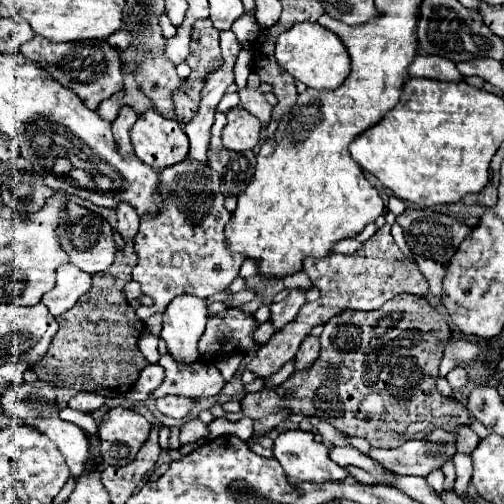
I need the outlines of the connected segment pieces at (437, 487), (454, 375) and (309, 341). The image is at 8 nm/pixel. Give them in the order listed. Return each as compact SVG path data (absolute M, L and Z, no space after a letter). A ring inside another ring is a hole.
M438 469L435 470L434 472L431 472L426 479L430 487L432 487L438 493L438 495L441 496L441 493L444 489L443 483L445 480L442 470Z
M462 367L452 369L452 371L446 375L446 379L448 379L448 383L450 383L452 391L458 391L458 389L466 387L466 383L468 383L468 375L466 375L466 371L464 371Z
M308 335L298 353L296 353L296 369L304 369L304 367L310 367L316 359L318 359L318 351L320 351L320 339L314 337L314 335Z

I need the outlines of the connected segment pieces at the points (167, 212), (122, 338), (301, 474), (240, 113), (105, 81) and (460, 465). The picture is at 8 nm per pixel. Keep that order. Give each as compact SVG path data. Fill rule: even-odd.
M184 159L172 167L162 169L158 191L164 205L156 215L146 213L144 217L140 217L140 229L134 237L134 249L140 261L132 271L132 279L142 285L144 295L154 299L154 305L148 309L148 313L162 313L164 307L168 307L170 299L180 293L210 297L218 291L224 291L238 277L240 265L244 263L244 255L232 253L226 245L224 227L230 223L232 213L224 207L226 197L220 193L220 177L208 163Z
M78 301L68 313L62 313L56 321L60 329L54 335L48 353L44 355L44 359L40 359L40 363L34 365L34 369L38 375L58 377L60 387L56 399L60 403L66 403L72 395L82 391L98 393L102 397L120 397L134 387L140 371L148 367L146 357L138 349L138 339L144 331L144 323L136 315L134 307L114 305L110 307L110 311L82 309L82 303Z
M286 429L274 439L274 457L280 461L284 467L290 483L300 483L300 481L312 481L312 483L324 483L330 479L342 481L348 473L344 467L334 463L328 455L328 447L316 441L314 433L310 431L300 431L300 429Z
M234 107L226 113L228 123L222 129L222 145L232 151L254 149L260 141L260 121L250 115L244 107Z
M36 35L28 43L24 43L20 51L26 59L44 65L44 69L48 69L52 79L58 79L58 83L74 91L88 109L96 109L100 101L108 99L124 85L120 55L106 41L92 39L92 41L76 41L76 43L52 43Z
M456 453L454 457L454 465L456 465L456 493L462 497L468 483L470 483L470 477L472 477L472 463L470 463L470 455L468 453Z

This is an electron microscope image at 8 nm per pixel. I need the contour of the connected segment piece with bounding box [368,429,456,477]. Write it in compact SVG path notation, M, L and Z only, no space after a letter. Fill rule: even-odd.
M434 429L426 439L420 441L408 441L402 447L396 449L370 449L370 457L374 461L378 461L380 465L384 465L386 469L398 473L398 475L422 475L426 477L430 471L442 467L446 463L448 455L456 453L456 443L454 443L456 433L452 431L442 431L442 429Z

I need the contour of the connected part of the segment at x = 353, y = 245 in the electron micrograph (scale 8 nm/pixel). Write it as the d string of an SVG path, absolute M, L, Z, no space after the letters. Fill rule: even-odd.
M344 239L333 246L333 251L342 254L352 254L355 253L361 246L362 243L354 239Z

